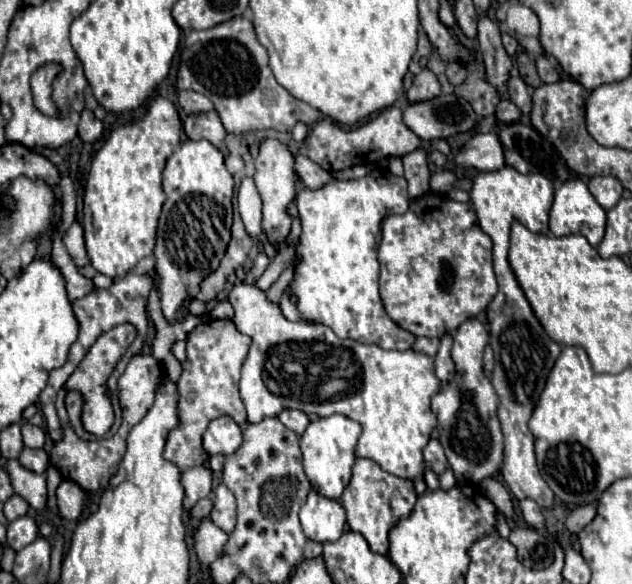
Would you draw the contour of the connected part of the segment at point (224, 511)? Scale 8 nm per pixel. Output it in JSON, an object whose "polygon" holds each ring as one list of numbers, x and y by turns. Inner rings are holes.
{"polygon":[[219,483,219,487,213,491,213,509,211,509,209,517,225,533,233,531,233,523,235,523,235,497,227,489,225,483]]}

